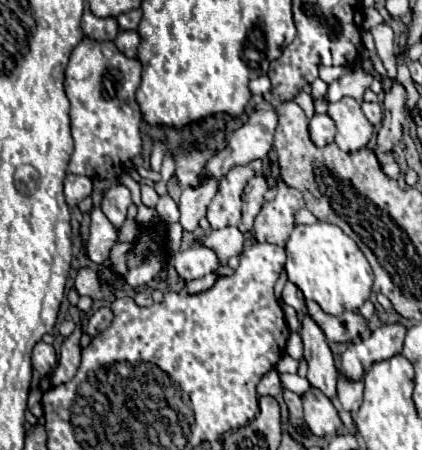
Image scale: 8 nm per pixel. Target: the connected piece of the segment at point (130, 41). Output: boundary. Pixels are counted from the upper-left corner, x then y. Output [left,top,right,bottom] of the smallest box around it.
[115,30,141,58]

